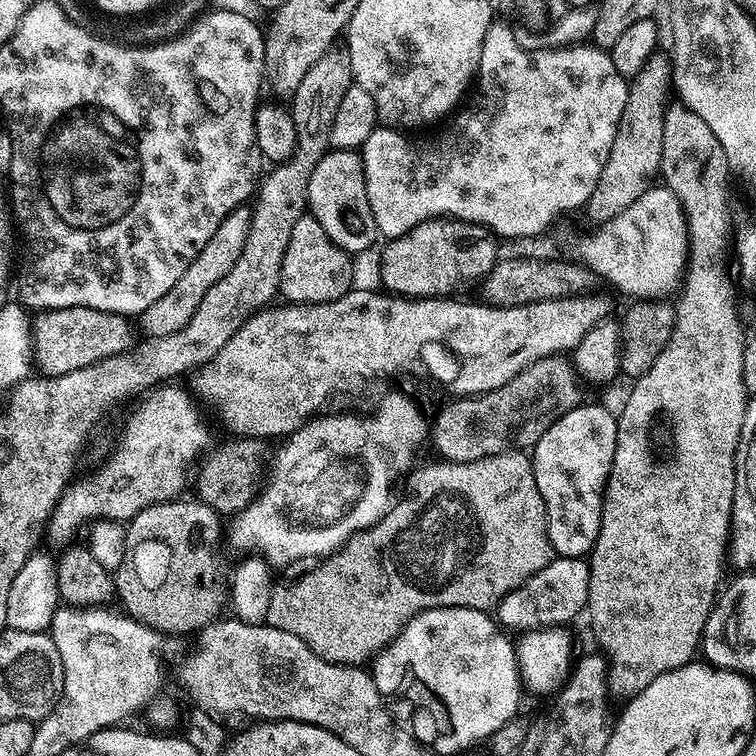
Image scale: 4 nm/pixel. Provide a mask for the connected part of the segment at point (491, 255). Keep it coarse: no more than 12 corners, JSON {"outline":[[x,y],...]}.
{"outline":[[423,220],[387,241],[389,293],[447,297],[495,266],[497,237]]}

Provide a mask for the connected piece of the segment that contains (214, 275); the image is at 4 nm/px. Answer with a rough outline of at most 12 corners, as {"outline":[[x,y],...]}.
{"outline":[[234,209],[186,274],[140,313],[145,337],[182,330],[238,262],[252,210]]}

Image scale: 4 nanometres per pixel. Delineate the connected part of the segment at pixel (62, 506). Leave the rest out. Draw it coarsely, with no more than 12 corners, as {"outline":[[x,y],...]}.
{"outline":[[193,397],[135,401],[104,465],[69,483],[50,543],[175,500],[205,451]]}

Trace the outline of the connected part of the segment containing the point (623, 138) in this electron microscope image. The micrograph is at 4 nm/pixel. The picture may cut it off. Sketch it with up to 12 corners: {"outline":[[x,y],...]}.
{"outline":[[656,50],[626,106],[586,212],[606,222],[653,187],[672,65]]}

